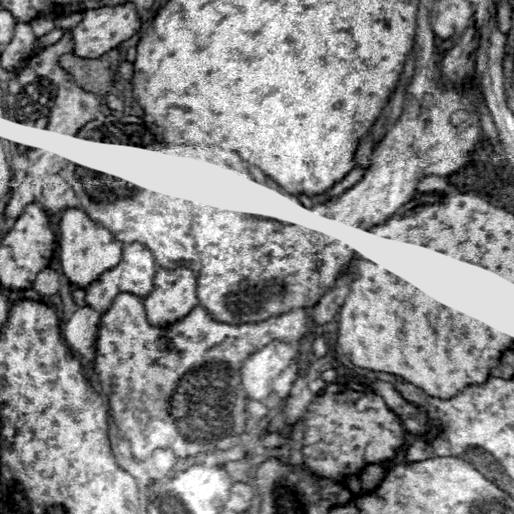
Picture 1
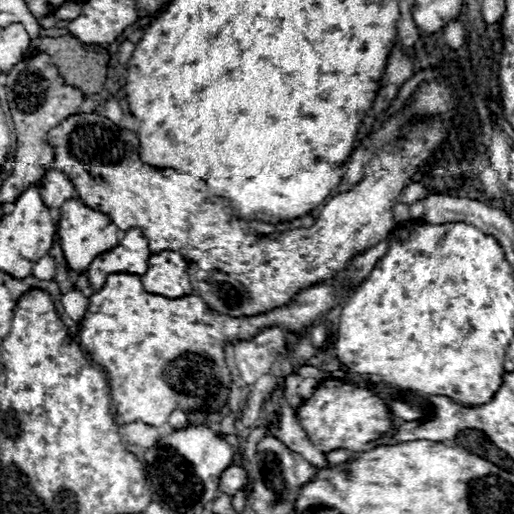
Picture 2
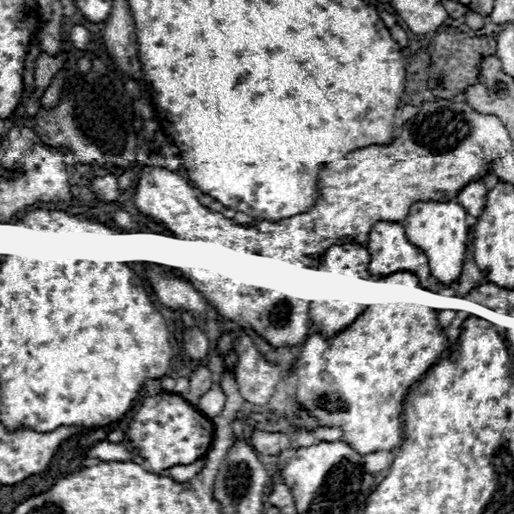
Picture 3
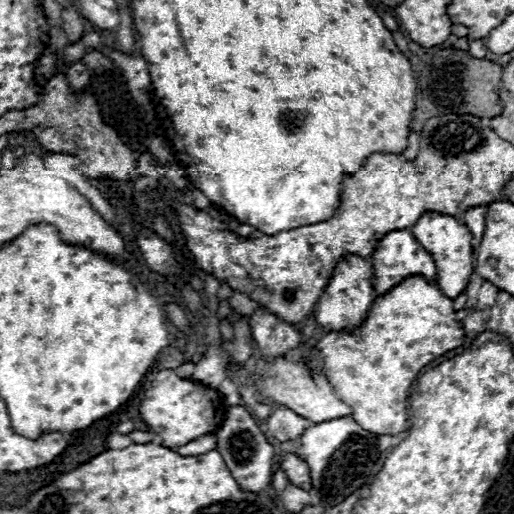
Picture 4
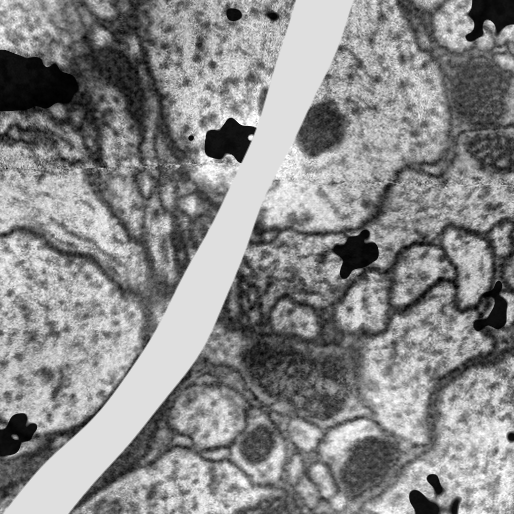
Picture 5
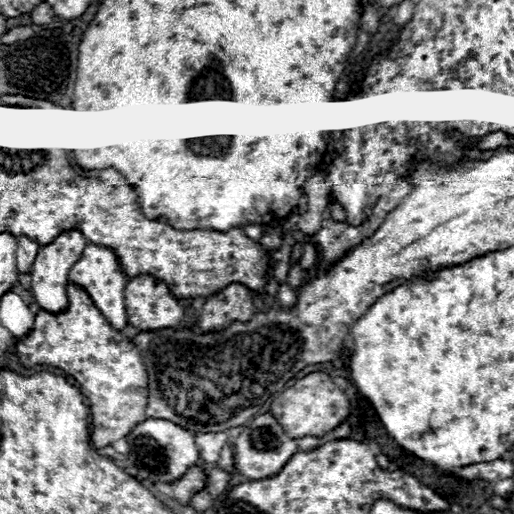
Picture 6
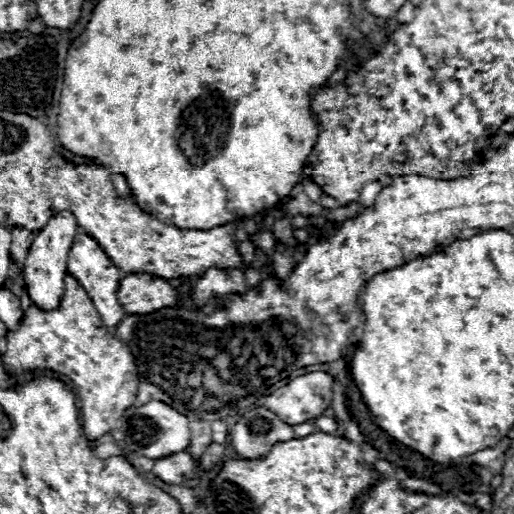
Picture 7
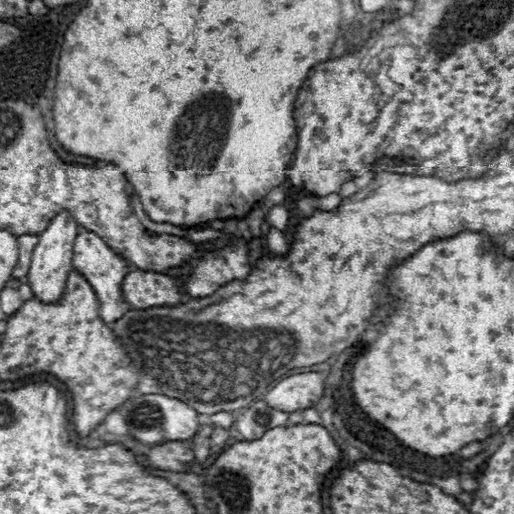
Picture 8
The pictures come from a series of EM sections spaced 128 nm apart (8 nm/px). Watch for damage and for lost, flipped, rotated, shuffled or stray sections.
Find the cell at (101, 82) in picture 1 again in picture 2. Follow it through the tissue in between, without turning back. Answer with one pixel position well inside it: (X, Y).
(84, 66)

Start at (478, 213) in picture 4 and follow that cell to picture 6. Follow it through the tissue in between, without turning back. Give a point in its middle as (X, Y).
(27, 248)

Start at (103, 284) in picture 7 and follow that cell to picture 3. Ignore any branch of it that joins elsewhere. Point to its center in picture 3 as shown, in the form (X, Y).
(389, 251)

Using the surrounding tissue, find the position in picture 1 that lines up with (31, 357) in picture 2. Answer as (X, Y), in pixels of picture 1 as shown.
(29, 383)

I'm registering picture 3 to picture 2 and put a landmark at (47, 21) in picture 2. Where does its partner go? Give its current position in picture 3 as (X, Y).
(468, 12)

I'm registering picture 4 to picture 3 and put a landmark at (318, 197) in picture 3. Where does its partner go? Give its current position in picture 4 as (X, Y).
(316, 208)

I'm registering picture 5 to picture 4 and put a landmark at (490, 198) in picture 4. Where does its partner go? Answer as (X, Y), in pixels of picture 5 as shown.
(513, 211)

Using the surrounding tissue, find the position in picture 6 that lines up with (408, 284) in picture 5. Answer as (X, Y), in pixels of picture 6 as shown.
(118, 286)

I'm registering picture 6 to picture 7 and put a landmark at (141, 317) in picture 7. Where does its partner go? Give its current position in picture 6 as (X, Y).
(141, 327)

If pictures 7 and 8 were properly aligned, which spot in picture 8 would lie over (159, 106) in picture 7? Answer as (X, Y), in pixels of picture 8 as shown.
(167, 106)

